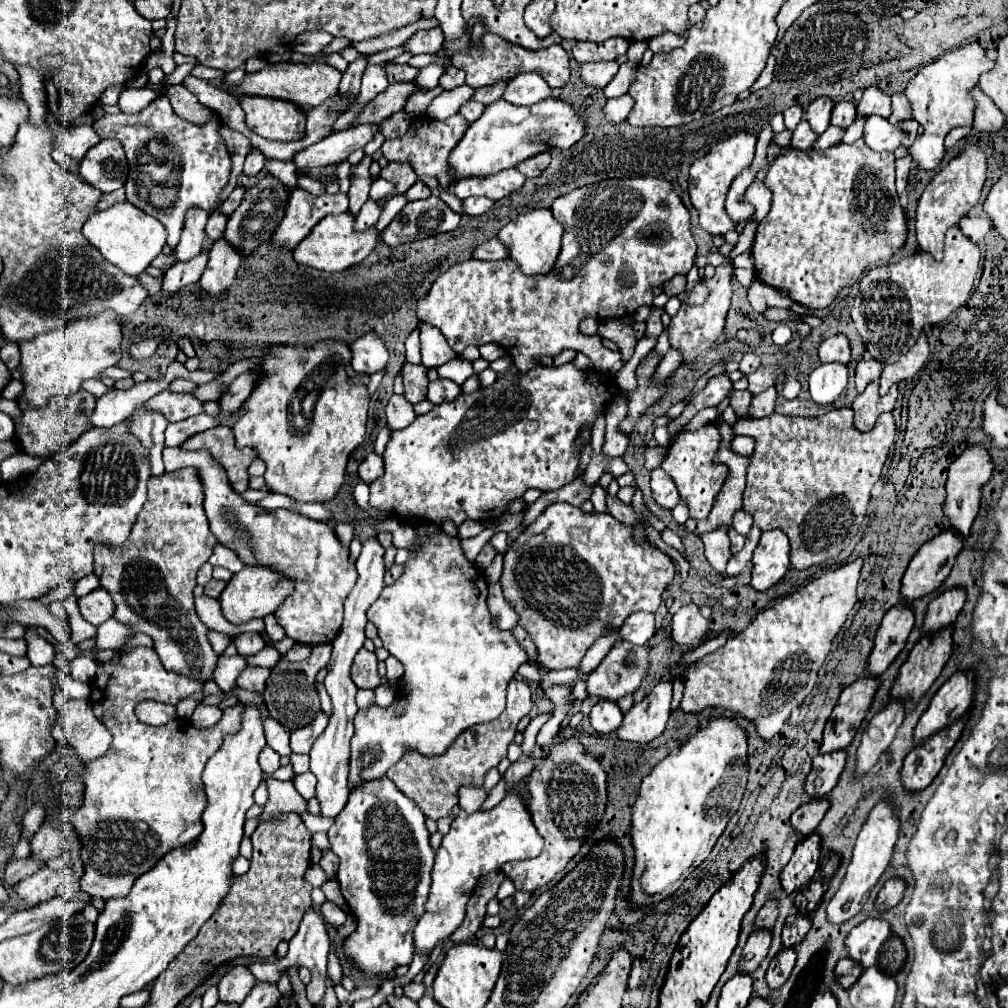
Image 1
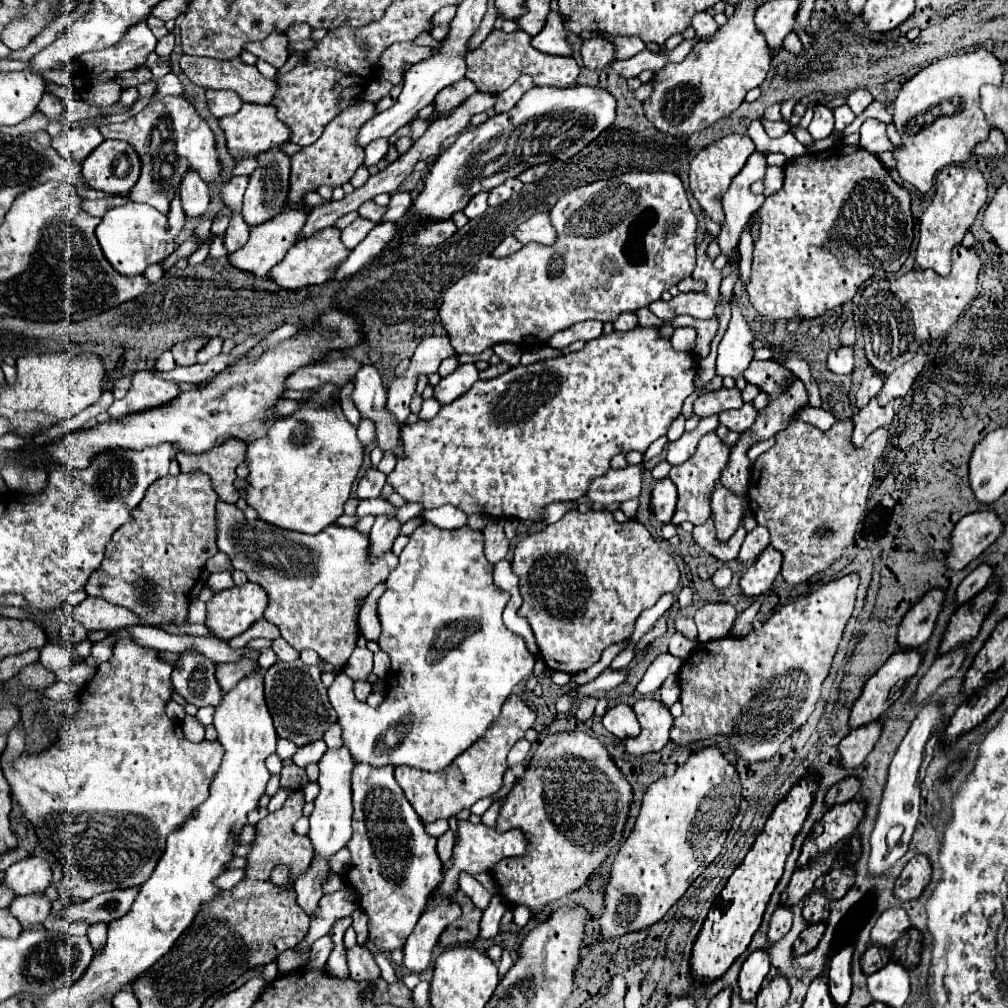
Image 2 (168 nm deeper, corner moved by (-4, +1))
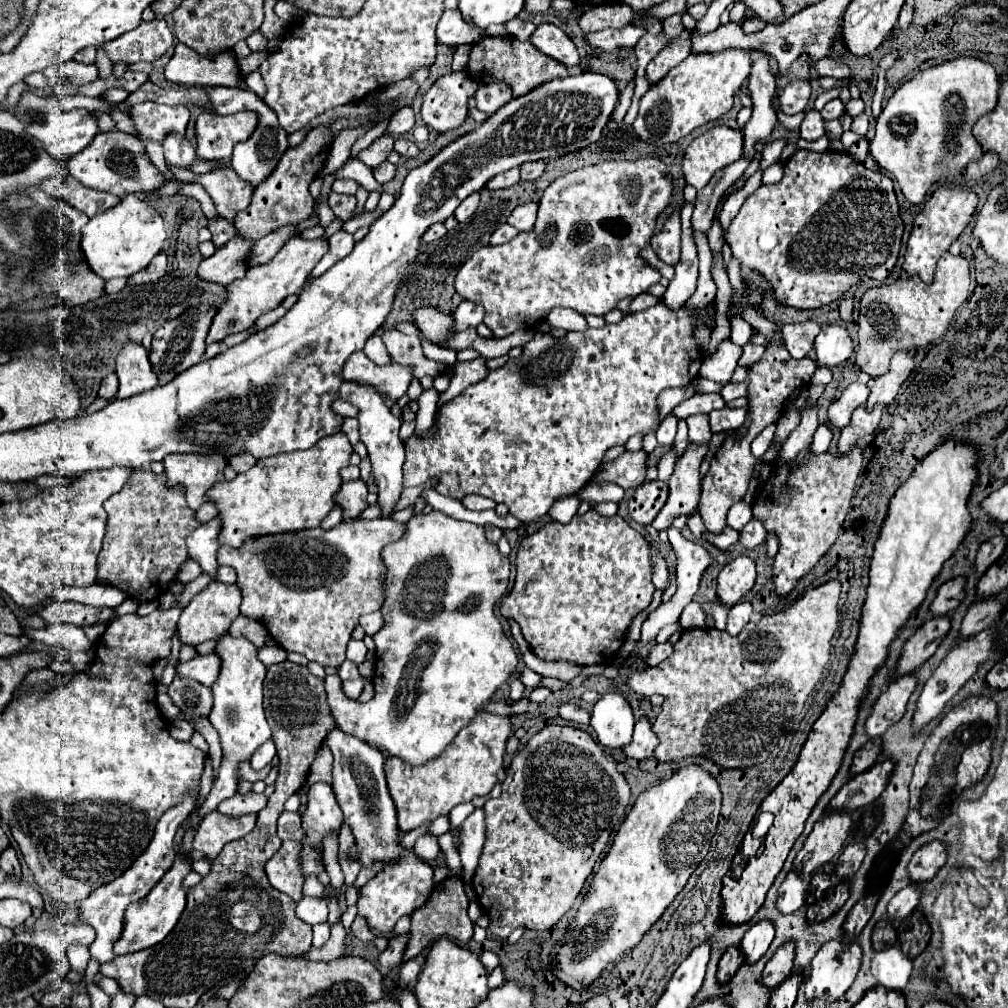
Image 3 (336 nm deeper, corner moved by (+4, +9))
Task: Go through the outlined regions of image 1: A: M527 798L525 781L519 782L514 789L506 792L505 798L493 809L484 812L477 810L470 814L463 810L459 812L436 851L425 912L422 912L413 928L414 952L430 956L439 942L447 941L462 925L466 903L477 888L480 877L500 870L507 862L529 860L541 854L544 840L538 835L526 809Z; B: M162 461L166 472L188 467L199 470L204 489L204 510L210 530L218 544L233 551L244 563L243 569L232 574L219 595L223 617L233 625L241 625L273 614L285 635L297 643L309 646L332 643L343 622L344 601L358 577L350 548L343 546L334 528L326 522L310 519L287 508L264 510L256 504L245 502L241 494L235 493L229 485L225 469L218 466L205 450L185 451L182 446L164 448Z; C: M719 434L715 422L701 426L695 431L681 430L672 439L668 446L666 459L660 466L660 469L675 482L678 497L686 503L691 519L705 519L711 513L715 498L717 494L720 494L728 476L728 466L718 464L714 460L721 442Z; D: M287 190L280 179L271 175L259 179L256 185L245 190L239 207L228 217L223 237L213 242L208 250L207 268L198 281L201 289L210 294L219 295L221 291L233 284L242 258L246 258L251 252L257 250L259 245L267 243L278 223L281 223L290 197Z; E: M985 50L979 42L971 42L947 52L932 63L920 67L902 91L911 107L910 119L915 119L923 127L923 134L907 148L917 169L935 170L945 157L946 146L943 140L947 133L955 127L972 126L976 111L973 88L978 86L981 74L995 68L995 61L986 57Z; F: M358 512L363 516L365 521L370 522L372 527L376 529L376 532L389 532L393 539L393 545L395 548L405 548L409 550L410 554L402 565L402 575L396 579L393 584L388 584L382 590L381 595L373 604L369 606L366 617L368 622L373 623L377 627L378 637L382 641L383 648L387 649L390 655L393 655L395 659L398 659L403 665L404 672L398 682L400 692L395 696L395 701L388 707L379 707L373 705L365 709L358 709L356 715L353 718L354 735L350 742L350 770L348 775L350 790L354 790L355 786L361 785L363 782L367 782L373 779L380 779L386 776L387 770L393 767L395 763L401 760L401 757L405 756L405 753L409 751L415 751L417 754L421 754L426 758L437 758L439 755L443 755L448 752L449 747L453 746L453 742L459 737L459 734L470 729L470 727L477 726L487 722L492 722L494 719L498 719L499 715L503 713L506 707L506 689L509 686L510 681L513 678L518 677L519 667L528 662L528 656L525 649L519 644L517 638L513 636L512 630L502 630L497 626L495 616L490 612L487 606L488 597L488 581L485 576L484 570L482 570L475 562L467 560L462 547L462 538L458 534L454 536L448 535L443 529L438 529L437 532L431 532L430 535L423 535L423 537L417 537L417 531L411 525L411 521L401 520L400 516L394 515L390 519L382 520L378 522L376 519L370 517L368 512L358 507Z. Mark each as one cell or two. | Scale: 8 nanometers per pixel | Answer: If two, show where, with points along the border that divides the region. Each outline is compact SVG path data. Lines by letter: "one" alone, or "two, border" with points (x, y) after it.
A: one
B: two, border (244, 566), (268, 567), (282, 573), (292, 582), (292, 590), (271, 613)
C: one
D: two, border (223, 237), (235, 247), (242, 257)
E: one
F: one

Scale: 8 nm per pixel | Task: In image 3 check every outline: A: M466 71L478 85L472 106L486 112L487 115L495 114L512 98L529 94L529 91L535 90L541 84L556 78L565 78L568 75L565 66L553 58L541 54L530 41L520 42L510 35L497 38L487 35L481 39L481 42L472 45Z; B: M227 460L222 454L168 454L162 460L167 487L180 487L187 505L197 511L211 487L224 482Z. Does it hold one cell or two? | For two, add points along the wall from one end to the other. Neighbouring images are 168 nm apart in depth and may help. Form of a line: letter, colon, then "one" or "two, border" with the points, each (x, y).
A: two, border (478, 85), (481, 83), (503, 82), (509, 88), (512, 97)
B: one

